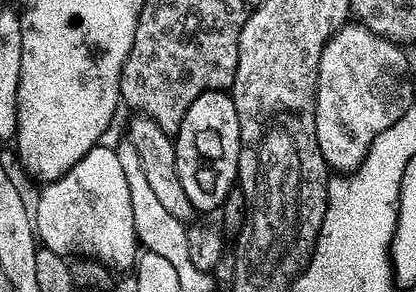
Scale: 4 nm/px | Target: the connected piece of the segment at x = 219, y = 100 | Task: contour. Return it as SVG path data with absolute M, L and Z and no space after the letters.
M204 90L194 100L183 124L175 136L177 150L177 174L187 200L191 200L194 211L213 210L225 202L225 197L238 181L239 164L239 116L235 112L232 93L224 90Z

